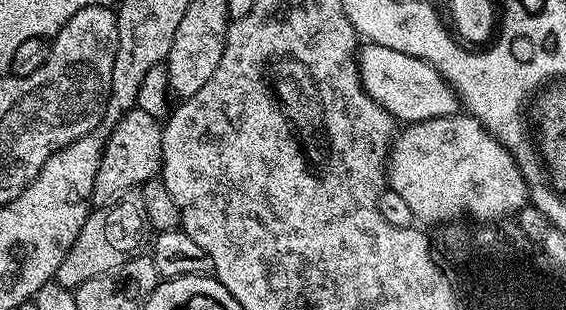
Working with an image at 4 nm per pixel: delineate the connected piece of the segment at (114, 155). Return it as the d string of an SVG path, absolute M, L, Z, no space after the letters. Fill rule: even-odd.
M138 105L132 111L123 114L119 124L112 129L110 137L107 138L101 163L93 181L91 202L95 207L106 207L116 202L122 196L119 195L122 191L127 191L130 187L142 188L144 183L148 183L160 174L163 165L162 136L163 129L160 120L142 111Z

